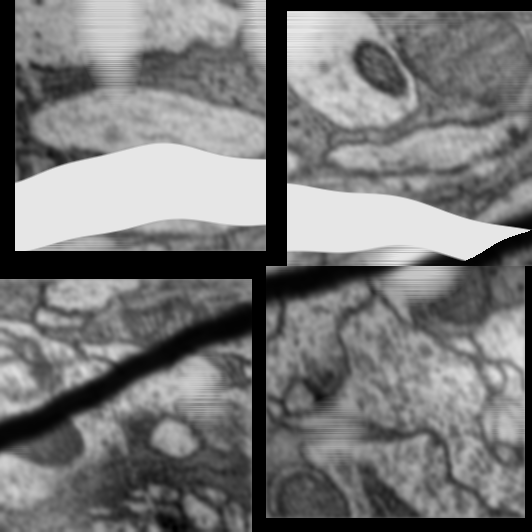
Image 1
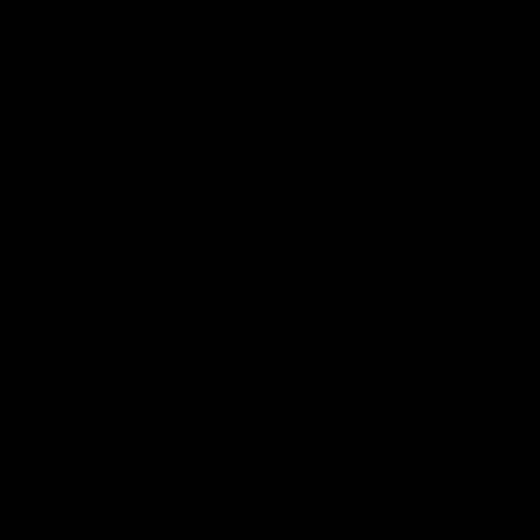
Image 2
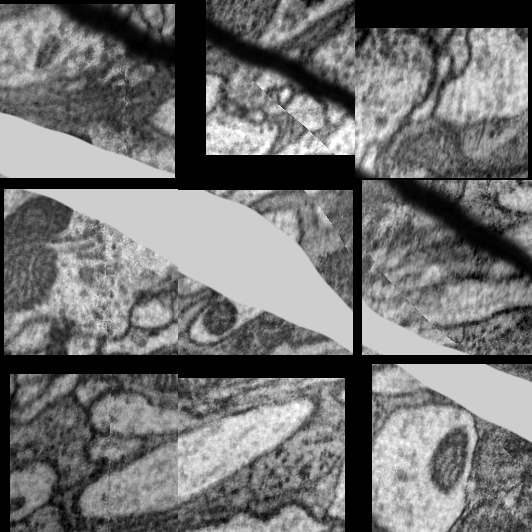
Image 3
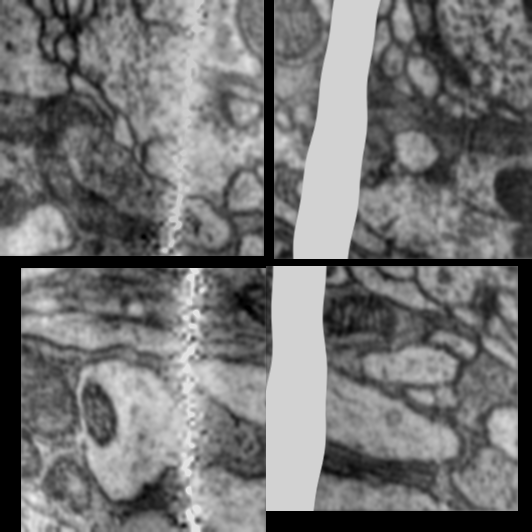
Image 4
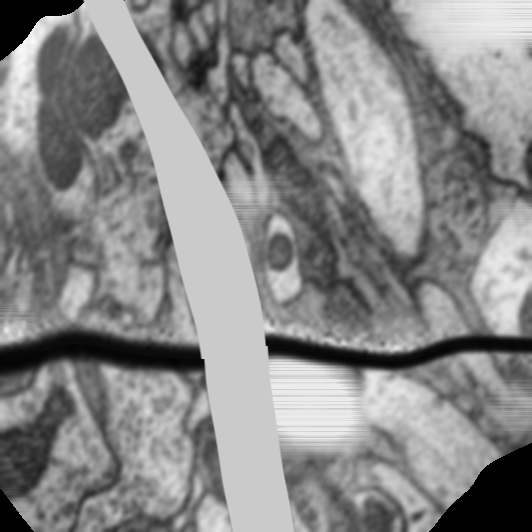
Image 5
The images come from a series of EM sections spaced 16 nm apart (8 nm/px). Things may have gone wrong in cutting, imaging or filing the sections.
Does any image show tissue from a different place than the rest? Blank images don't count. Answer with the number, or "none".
none

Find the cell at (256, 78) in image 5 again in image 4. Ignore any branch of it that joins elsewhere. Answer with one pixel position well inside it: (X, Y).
(419, 364)

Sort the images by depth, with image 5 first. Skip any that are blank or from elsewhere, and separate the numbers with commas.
5, 3, 1, 4

